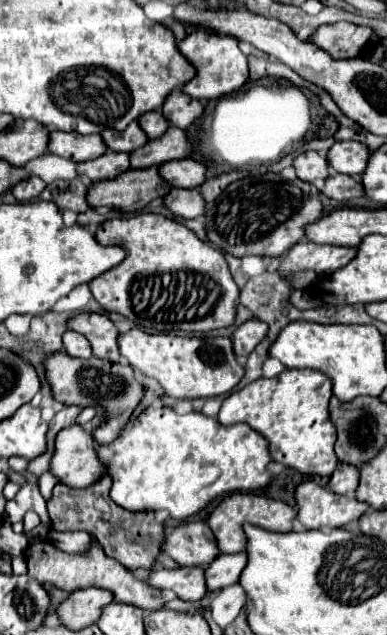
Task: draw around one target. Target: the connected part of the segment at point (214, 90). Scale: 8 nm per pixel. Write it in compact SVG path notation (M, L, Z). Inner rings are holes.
M196 29L192 31L186 39L178 43L178 51L194 65L196 75L182 85L182 93L188 93L194 99L218 99L224 97L238 87L244 85L248 79L248 65L246 65L246 55L238 49L238 41L234 37L224 37L216 35L214 31L208 29Z

